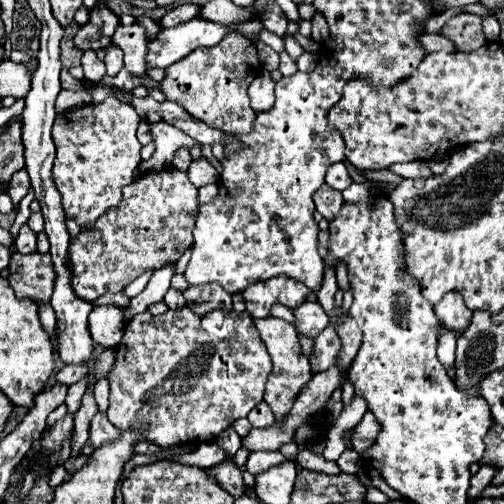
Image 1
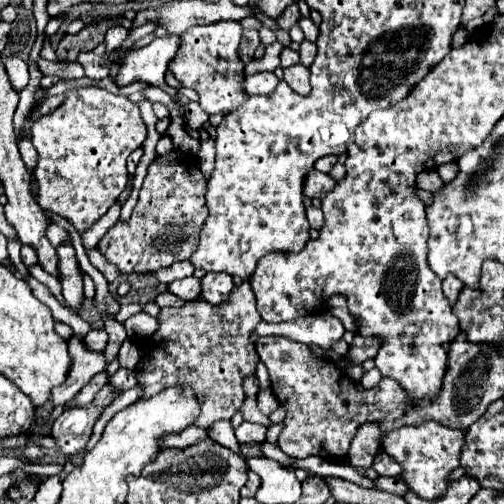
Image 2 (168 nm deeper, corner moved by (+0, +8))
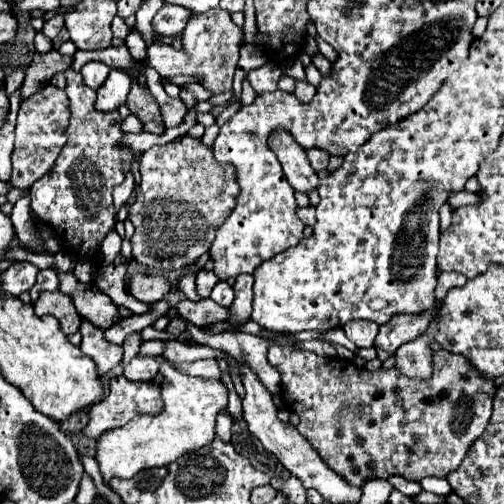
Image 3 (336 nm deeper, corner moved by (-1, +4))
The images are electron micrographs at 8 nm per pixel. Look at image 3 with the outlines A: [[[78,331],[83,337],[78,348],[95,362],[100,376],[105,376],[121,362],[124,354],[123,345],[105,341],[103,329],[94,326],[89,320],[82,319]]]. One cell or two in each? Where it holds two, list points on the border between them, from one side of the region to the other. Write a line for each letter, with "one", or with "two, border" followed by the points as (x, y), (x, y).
A: one

